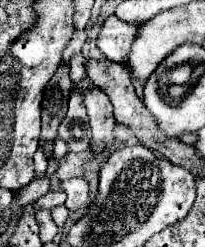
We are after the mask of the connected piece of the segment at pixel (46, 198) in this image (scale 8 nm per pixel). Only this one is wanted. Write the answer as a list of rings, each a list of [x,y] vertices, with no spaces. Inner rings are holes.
[[[53,175],[53,185],[51,185],[51,191],[47,195],[43,195],[39,201],[33,203],[33,209],[39,211],[39,209],[51,209],[55,205],[63,205],[67,199],[67,193],[61,189],[59,181],[55,181],[55,175]]]

